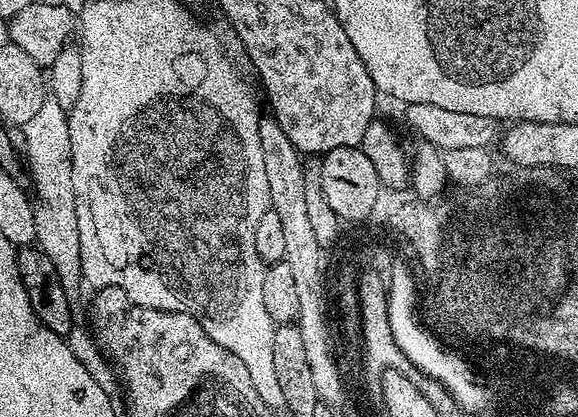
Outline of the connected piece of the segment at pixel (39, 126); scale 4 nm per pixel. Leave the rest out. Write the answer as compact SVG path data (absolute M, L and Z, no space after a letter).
M47 96L35 116L22 125L24 141L27 142L26 164L30 181L46 208L38 209L35 246L55 264L59 280L68 300L78 303L81 290L85 288L79 250L78 214L75 206L75 185L72 181L71 136L68 111L51 96Z

